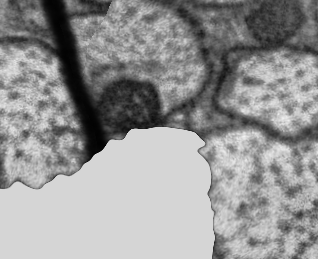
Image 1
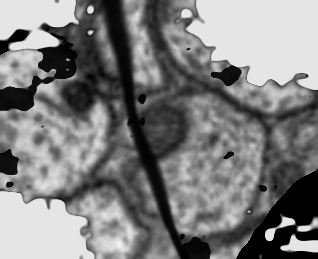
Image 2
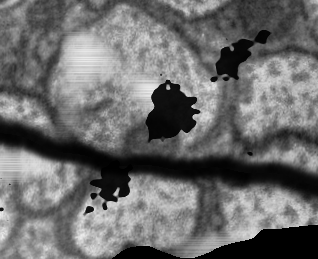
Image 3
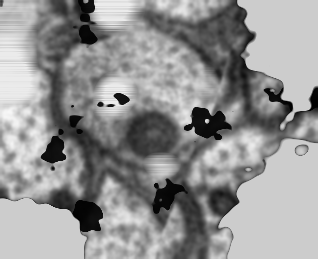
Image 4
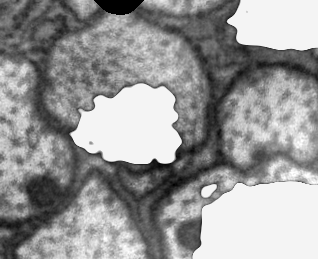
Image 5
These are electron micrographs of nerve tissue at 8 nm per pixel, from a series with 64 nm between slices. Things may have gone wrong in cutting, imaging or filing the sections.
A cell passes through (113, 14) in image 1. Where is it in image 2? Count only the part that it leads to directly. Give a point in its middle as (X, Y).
(194, 160)

